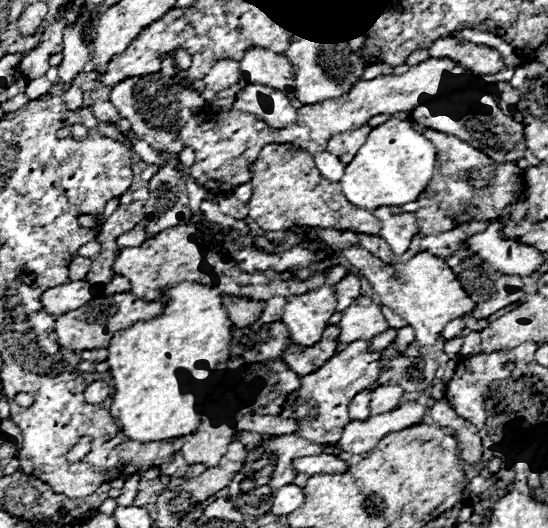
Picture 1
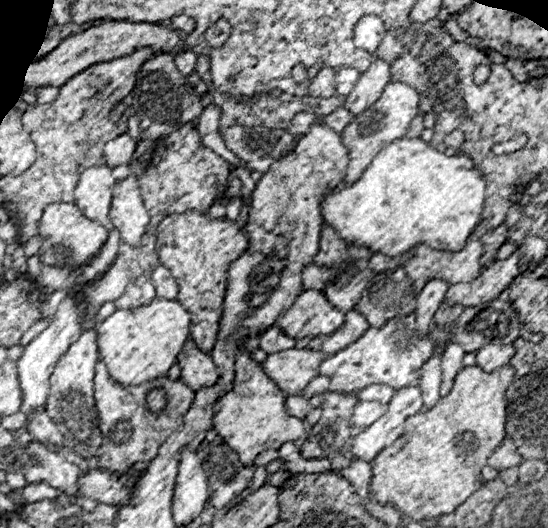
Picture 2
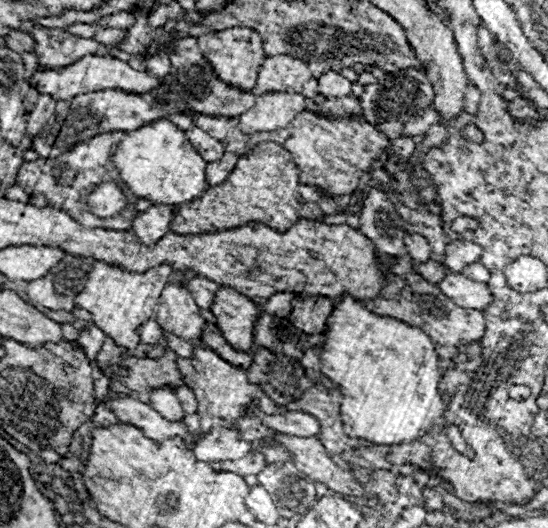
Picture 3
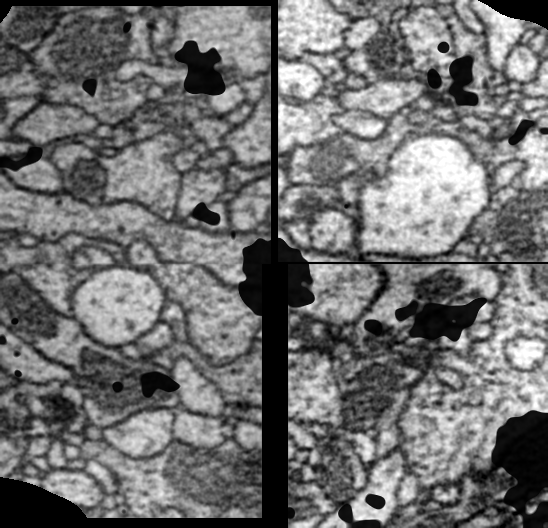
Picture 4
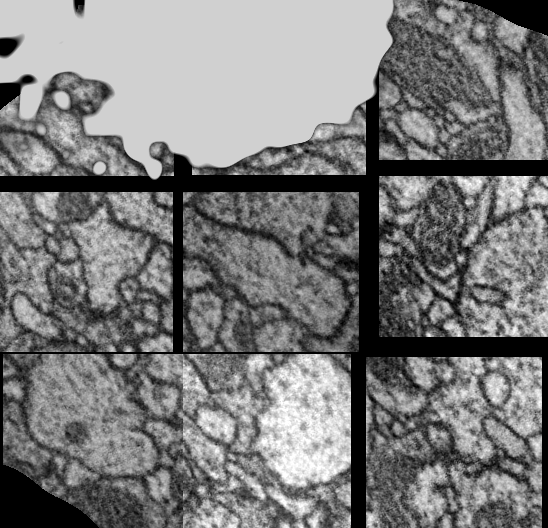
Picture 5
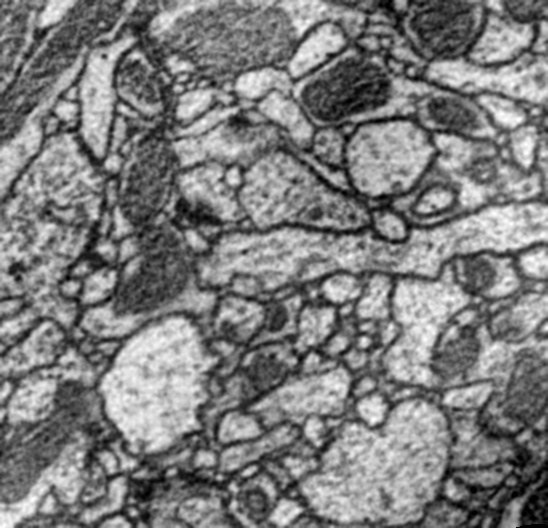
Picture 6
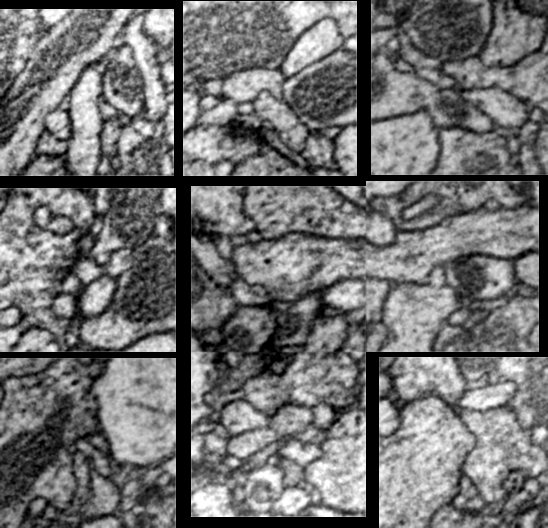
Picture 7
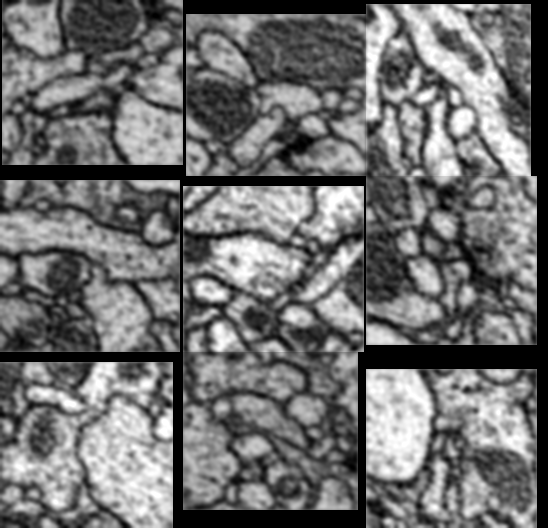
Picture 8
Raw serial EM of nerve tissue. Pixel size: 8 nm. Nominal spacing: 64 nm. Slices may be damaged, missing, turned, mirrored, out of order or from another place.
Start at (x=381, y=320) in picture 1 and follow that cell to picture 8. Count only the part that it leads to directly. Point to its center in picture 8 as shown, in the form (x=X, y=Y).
(x=169, y=306)

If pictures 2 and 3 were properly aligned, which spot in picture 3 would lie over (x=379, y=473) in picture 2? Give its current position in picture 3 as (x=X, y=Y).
(x=112, y=433)

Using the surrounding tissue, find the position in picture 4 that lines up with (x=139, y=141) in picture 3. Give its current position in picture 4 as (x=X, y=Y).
(x=88, y=315)

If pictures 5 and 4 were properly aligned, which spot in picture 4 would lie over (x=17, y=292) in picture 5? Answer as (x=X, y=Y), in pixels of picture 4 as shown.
(x=115, y=76)

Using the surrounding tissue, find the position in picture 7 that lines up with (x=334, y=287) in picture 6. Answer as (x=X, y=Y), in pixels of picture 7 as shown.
(x=342, y=296)

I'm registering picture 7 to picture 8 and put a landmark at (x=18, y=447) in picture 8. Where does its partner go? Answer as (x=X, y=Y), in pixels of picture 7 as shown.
(x=532, y=442)

